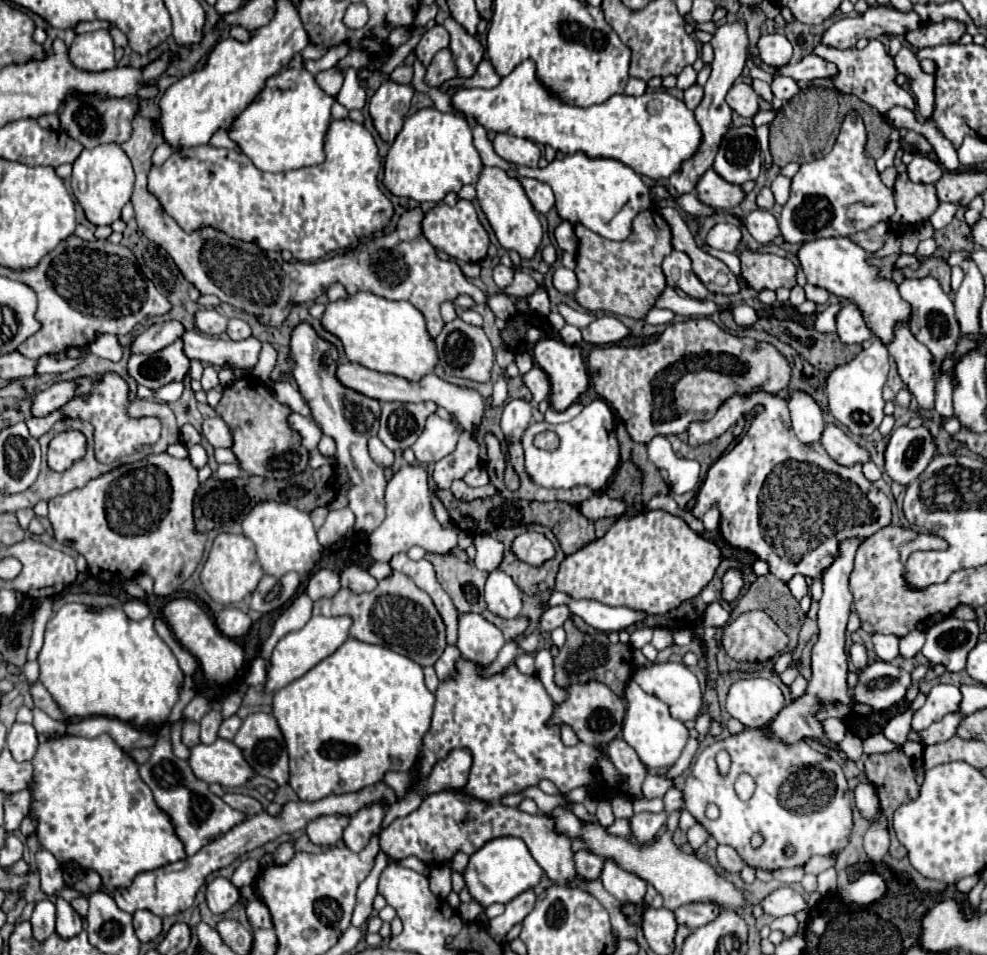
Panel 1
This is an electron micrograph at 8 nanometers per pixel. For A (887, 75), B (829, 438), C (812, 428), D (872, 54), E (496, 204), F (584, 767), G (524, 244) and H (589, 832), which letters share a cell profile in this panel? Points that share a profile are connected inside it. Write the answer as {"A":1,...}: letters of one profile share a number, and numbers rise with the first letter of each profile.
{"A":1,"B":2,"C":3,"D":1,"E":4,"F":5,"G":4,"H":6}

